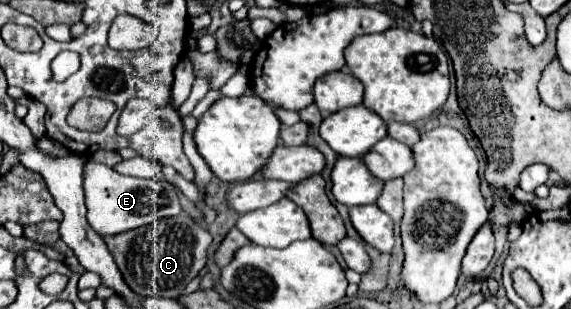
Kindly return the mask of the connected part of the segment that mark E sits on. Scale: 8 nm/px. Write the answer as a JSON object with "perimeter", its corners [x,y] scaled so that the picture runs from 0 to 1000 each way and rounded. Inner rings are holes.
{"perimeter":[[[156,515],[145,534],[145,618],[152,663],[152,715],[173,761],[205,761],[212,748],[261,728],[278,702],[306,702],[317,689],[313,638],[303,599],[278,592],[268,579],[212,566],[201,547]]]}

